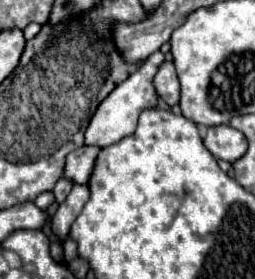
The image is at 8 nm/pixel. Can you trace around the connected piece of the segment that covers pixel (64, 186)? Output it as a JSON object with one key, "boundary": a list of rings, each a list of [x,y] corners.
{"boundary":[[[61,178],[61,180],[55,184],[55,188],[53,188],[53,194],[55,194],[57,202],[63,202],[63,200],[67,198],[67,194],[71,192],[71,188],[73,188],[73,182],[71,182],[69,178]]]}

